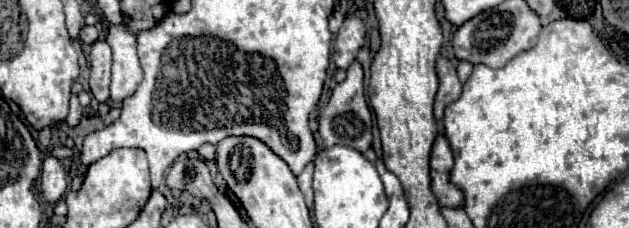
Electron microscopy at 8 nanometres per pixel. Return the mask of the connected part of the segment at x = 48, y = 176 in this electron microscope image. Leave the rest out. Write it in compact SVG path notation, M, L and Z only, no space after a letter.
M47 156L41 168L41 188L47 202L59 202L67 192L67 172L55 156Z

